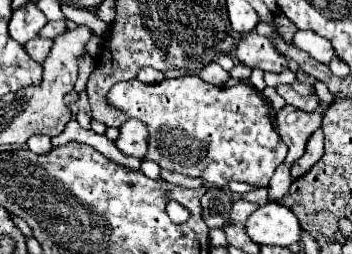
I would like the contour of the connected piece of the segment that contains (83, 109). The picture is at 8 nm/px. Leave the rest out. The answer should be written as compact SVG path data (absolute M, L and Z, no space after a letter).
M79 92L79 100L77 100L77 116L75 120L81 124L81 128L89 128L91 122L91 108L89 108L89 100L87 100L87 92Z

